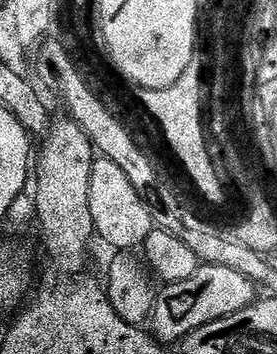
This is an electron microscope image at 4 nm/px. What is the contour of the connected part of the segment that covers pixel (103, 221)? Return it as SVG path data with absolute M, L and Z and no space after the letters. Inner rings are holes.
M99 156L95 158L93 163L91 180L88 187L88 203L92 212L95 234L99 237L100 241L102 239L106 244L114 248L112 249L114 251L124 253L141 248L145 244L147 237L155 230L156 226L151 219L151 208L149 205L138 195L134 185L129 181L128 176L121 170L120 166L106 157Z

